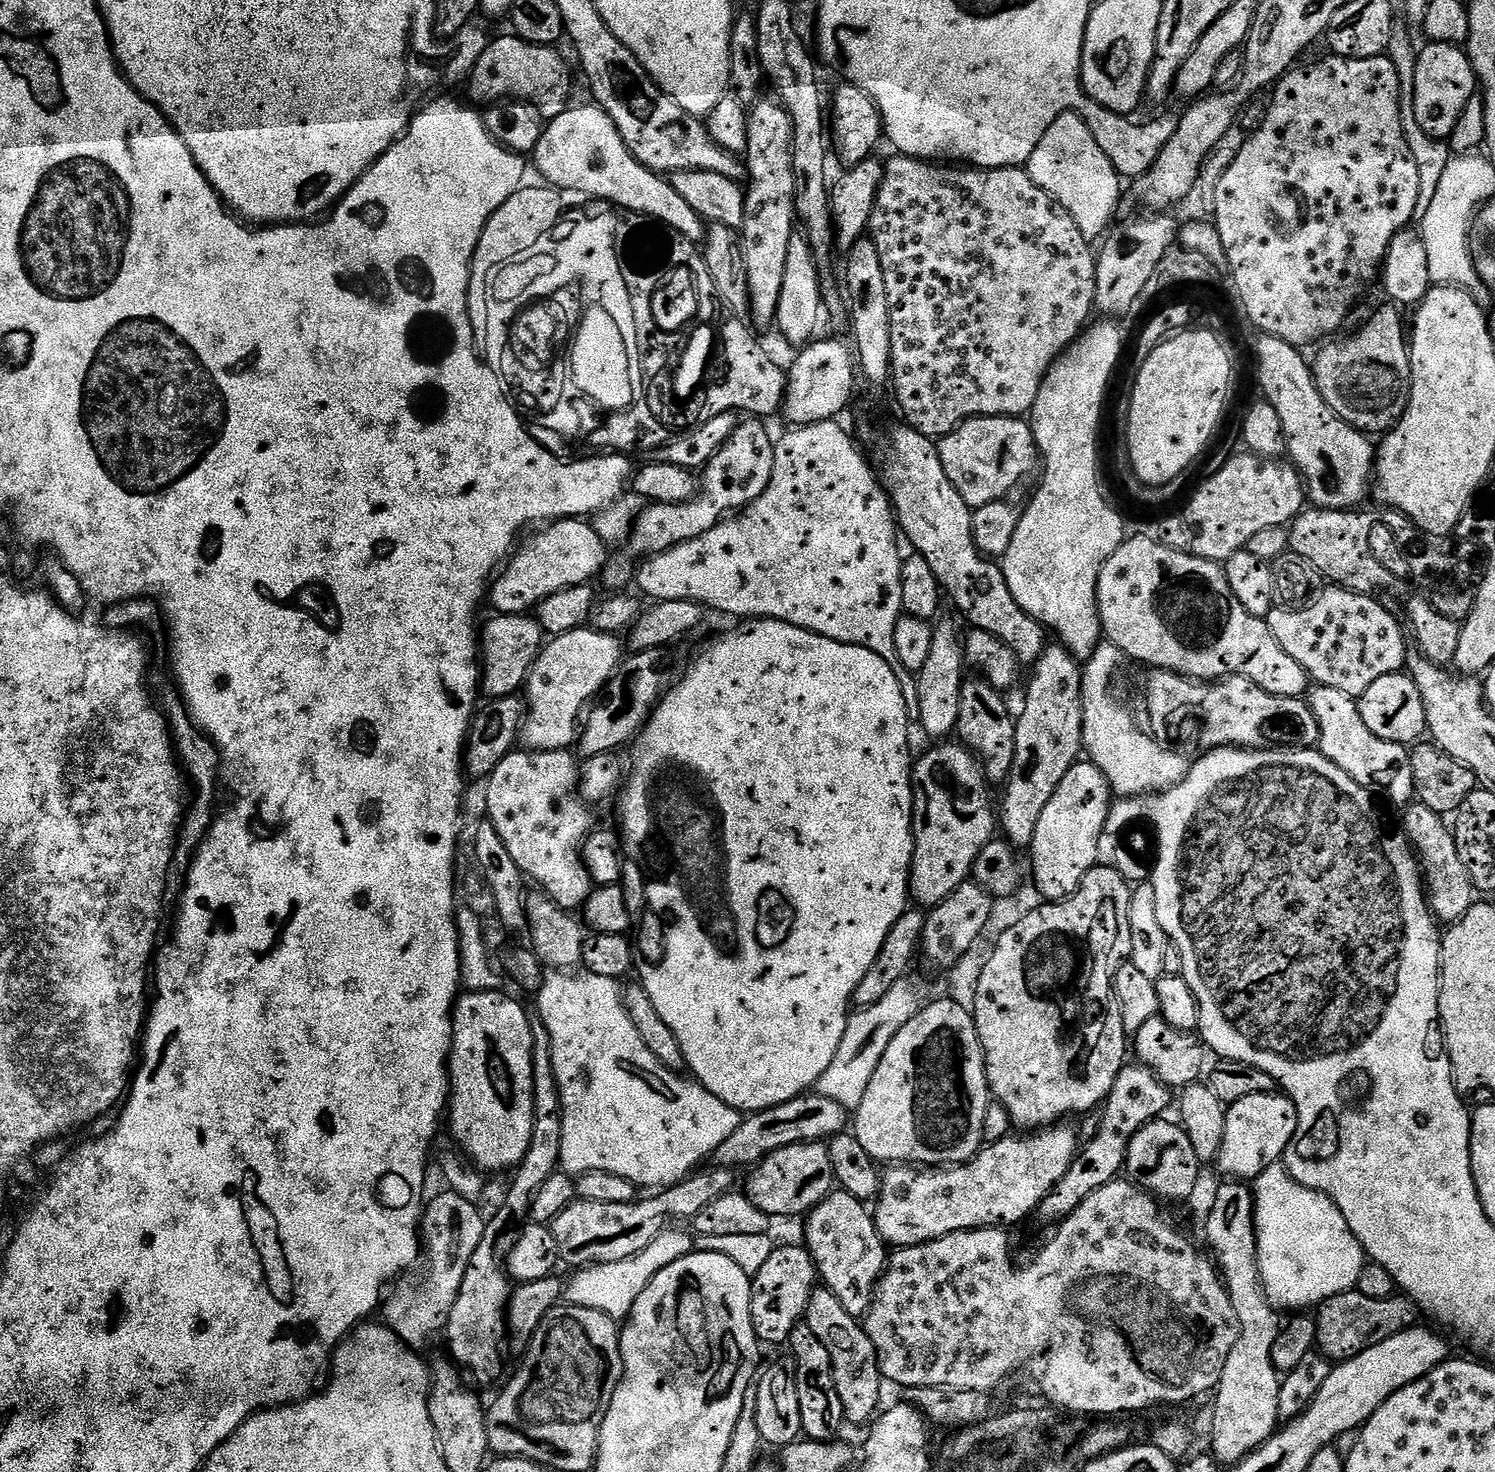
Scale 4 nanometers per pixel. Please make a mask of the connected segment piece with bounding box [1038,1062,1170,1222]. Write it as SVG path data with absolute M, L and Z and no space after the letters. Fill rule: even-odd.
M1139 1062L1125 1063L1124 1069L1114 1078L1114 1086L1108 1099L1102 1105L1099 1113L1100 1125L1096 1133L1088 1140L1088 1145L1081 1147L1076 1154L1076 1160L1066 1170L1064 1177L1057 1182L1054 1190L1039 1206L1038 1216L1044 1220L1059 1222L1064 1220L1074 1210L1098 1190L1098 1186L1106 1186L1117 1179L1125 1171L1124 1163L1130 1142L1142 1126L1151 1120L1161 1119L1168 1108L1170 1089L1151 1070ZM1104 1112L1104 1113L1103 1113Z

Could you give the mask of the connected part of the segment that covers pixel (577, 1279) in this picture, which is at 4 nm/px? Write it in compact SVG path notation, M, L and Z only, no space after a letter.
M665 1230L638 1254L630 1258L622 1258L622 1262L609 1264L593 1264L581 1267L572 1276L572 1281L567 1281L563 1299L574 1306L582 1306L586 1310L598 1310L612 1317L617 1322L627 1320L628 1315L634 1310L634 1302L638 1302L638 1294L650 1286L654 1274L666 1270L670 1262L678 1262L678 1258L688 1255L693 1251L694 1244L684 1232Z

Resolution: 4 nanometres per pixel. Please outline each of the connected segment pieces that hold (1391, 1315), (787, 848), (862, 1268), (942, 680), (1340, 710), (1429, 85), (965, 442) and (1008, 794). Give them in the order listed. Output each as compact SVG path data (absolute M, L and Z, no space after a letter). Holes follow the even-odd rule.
M1343 1292L1334 1298L1324 1301L1314 1312L1316 1323L1315 1347L1333 1362L1343 1362L1362 1354L1362 1350L1370 1350L1370 1346L1378 1346L1386 1338L1403 1332L1417 1323L1417 1305L1403 1294L1393 1294L1385 1300L1366 1298L1366 1294Z
M748 618L748 619L745 619L745 620L744 620L744 621L743 621L743 622L740 622L740 623L737 623L737 624L740 624L740 625L738 625L738 626L737 626L737 628L736 628L736 629L734 629L734 630L733 630L733 632L728 632L728 633L726 633L726 634L725 634L725 636L720 636L720 637L718 637L718 638L717 638L717 640L716 640L716 641L714 641L714 642L713 642L713 644L712 644L712 645L710 645L710 646L709 646L709 648L704 648L704 649L702 649L702 650L701 650L701 652L700 652L700 656L696 656L696 657L694 657L694 658L693 658L693 660L692 660L692 665L690 665L690 666L689 666L689 668L688 668L688 669L686 669L686 670L685 670L685 672L684 672L684 677L682 677L682 678L681 678L681 680L680 680L680 677L679 677L679 679L677 679L677 680L676 680L676 681L675 681L675 683L673 683L673 685L672 685L672 687L671 687L671 688L669 688L669 689L668 689L668 691L667 691L667 692L665 692L665 693L664 693L664 698L663 698L663 700L661 700L661 701L660 701L660 703L659 703L659 704L657 704L657 705L656 705L656 708L655 708L655 709L654 709L654 711L652 711L652 714L651 714L651 716L649 716L649 717L648 717L648 720L647 720L647 722L645 722L645 724L644 724L644 727L643 727L643 728L641 728L641 730L640 730L640 733L639 733L639 735L638 735L638 736L636 736L636 738L635 738L635 739L634 739L634 740L633 740L633 741L632 741L632 743L631 743L631 745L630 745L630 751L632 751L632 769L630 769L630 770L629 770L629 772L628 772L628 769L627 769L627 772L626 772L626 779L625 779L625 780L624 780L624 781L623 781L623 784L622 784L622 787L621 787L621 788L620 788L620 789L619 789L619 792L618 792L618 799L619 799L619 798L620 798L620 828L619 828L619 827L618 827L618 832L619 832L619 836L618 836L618 843L619 843L619 845L620 845L620 847L621 847L621 849L622 849L622 887L623 887L623 890L624 890L624 893L625 893L625 894L626 894L626 906L627 906L627 907L628 907L628 912L629 912L629 914L631 914L631 915L632 915L632 918L633 918L633 921L635 921L635 923L636 923L636 924L637 924L637 925L638 925L638 928L639 928L639 924L640 924L640 944L639 944L639 940L638 940L638 947L637 947L637 948L636 948L636 949L635 949L635 952L634 952L634 968L635 968L635 971L636 971L636 972L637 972L637 973L638 973L638 972L639 972L639 971L640 971L640 977L638 977L638 980L639 980L639 983L640 983L640 984L642 984L642 985L643 985L643 988L644 988L644 990L645 990L645 992L646 992L646 994L648 994L648 995L649 995L649 998L650 998L650 1000L651 1000L651 1002L652 1002L652 1003L653 1003L653 1004L654 1004L654 1009L656 1009L656 1011L657 1011L657 1012L658 1012L658 1016L659 1016L659 1017L660 1017L660 1018L662 1018L662 1022L664 1022L664 1023L665 1023L665 1024L666 1024L666 1026L668 1026L668 1027L669 1027L669 1028L670 1028L670 1031L671 1031L671 1033L672 1033L672 1034L674 1034L674 1038L676 1038L676 1039L677 1039L677 1040L678 1040L678 1044L679 1044L679 1045L680 1045L680 1046L681 1046L681 1050L682 1050L682 1054L683 1054L683 1055L684 1055L684 1063L685 1063L685 1065L686 1065L686 1068L687 1068L687 1071L689 1071L689 1070L690 1070L690 1071L692 1071L692 1072L693 1072L693 1073L692 1073L692 1072L689 1072L689 1073L691 1073L691 1075L692 1075L692 1076L693 1076L693 1077L694 1077L694 1079L695 1079L695 1081L696 1081L696 1083L698 1083L698 1084L701 1084L701 1085L702 1085L702 1086L703 1086L703 1087L704 1087L704 1088L705 1088L705 1089L706 1089L706 1090L710 1090L710 1094L714 1094L714 1098L718 1098L718 1099L719 1099L719 1100L721 1100L721 1101L722 1101L722 1102L726 1102L726 1106L730 1106L730 1107L731 1107L731 1108L733 1108L733 1109L734 1109L734 1110L738 1110L738 1111L739 1111L739 1112L740 1112L740 1113L741 1113L741 1114L751 1114L751 1113L754 1113L754 1112L761 1112L761 1111L762 1111L762 1110L766 1110L766 1109L767 1109L767 1108L773 1108L773 1107L774 1107L774 1106L778 1106L778 1105L779 1105L779 1104L781 1104L781 1103L782 1103L782 1102L790 1102L790 1101L791 1101L791 1100L793 1100L793 1099L794 1099L794 1098L798 1098L798 1097L799 1097L799 1096L803 1096L803 1095L805 1095L805 1093L807 1093L807 1092L808 1092L808 1091L809 1091L809 1090L812 1090L812 1089L815 1089L815 1087L816 1087L816 1083L817 1083L817 1082L818 1082L818 1078L822 1078L822 1074L826 1074L826 1066L830 1066L830 1062L834 1062L834 1054L838 1054L838 1046L842 1046L842 1034L846 1034L846 1026L847 1026L847 1025L848 1025L848 1017L849 1017L849 1015L850 1015L850 1001L851 1001L851 999L852 999L852 995L853 995L853 994L854 994L854 990L855 990L855 989L856 989L856 987L857 987L857 986L858 986L858 982L862 982L862 978L866 978L866 970L870 970L870 966L874 966L874 958L878 958L878 950L882 950L882 942L886 942L886 934L890 934L890 930L891 930L891 929L892 929L892 927L893 927L893 926L894 926L894 922L898 922L898 918L902 918L902 914L903 914L903 913L904 913L904 912L907 912L907 911L909 911L909 908L910 908L910 873L911 873L911 871L912 871L912 851L913 851L913 850L914 850L914 842L913 842L913 841L912 841L912 769L913 769L913 767L914 767L914 760L913 760L913 757L911 757L911 758L910 758L910 757L908 757L908 720L910 720L910 714L909 714L909 712L908 712L908 711L907 711L907 710L906 710L906 698L902 698L902 686L898 686L898 678L897 678L897 677L896 677L896 668L895 668L895 667L893 667L893 665L890 665L890 664L888 664L888 663L886 663L886 662L885 662L885 660L883 660L883 658L881 658L881 656L879 656L879 655L878 655L878 654L874 654L874 650L866 650L866 649L865 649L865 648L863 648L863 647L862 647L862 645L861 645L861 644L843 644L843 643L842 643L842 642L834 642L834 641L833 641L833 640L831 640L831 639L830 639L830 638L826 638L826 637L825 637L825 636L819 636L819 635L818 635L818 634L814 634L814 633L813 633L813 632L811 632L811 631L810 631L810 630L802 630L802 629L801 629L801 628L799 628L799 627L798 627L798 626L794 626L794 625L793 625L793 624L791 624L791 623L790 623L790 622L782 622L782 621L781 621L781 620L758 620L758 619L755 619L755 618ZM836 712L837 712L837 714L838 714L838 715L840 715L840 716L841 716L841 720L840 720L840 724L836 724Z
M833 1190L820 1205L807 1213L806 1219L803 1221L803 1223L805 1222L805 1241L803 1240L803 1243L816 1264L816 1270L823 1287L829 1288L834 1294L834 1298L838 1298L838 1302L842 1302L842 1306L846 1306L846 1314L857 1318L867 1316L876 1293L876 1283L880 1281L886 1267L884 1239L878 1234L873 1213L869 1209L867 1212L864 1208L867 1208L865 1201L854 1198L849 1192Z
M942 620L933 627L930 654L927 655L926 666L922 666L916 682L918 706L915 715L920 716L920 724L924 727L925 734L940 736L936 738L948 738L955 733L960 691L966 679L966 673L964 673L966 661L961 633L956 633L956 628L950 621Z
M1316 686L1307 693L1306 699L1312 707L1314 718L1318 718L1320 753L1330 758L1334 766L1346 770L1346 774L1350 774L1350 778L1354 778L1358 786L1368 789L1369 792L1381 792L1386 799L1401 806L1413 803L1416 791L1412 754L1405 745L1386 742L1386 738L1370 734L1370 726L1362 722L1359 703L1353 697L1342 694L1342 690Z
M1425 43L1425 48L1419 49L1416 57L1416 73L1414 74L1414 114L1417 115L1418 125L1430 137L1444 140L1451 137L1454 126L1458 126L1458 118L1462 118L1462 110L1466 110L1466 102L1477 95L1478 81L1476 71L1467 51L1458 44L1433 44Z
M975 416L964 420L949 436L939 437L938 447L946 478L950 478L954 490L962 494L971 509L1011 497L1016 483L1038 468L1032 425L1015 416Z
M1059 642L1049 643L1044 652L1031 665L1032 677L1028 680L1028 689L1024 692L1024 709L1015 717L1016 741L1014 742L1014 758L1012 769L1006 778L1004 801L998 804L998 824L1002 829L1003 839L1017 850L1028 850L1032 847L1034 830L1038 830L1038 818L1042 818L1042 810L1046 810L1050 798L1058 790L1062 778L1077 764L1082 756L1084 743L1084 700L1080 696L1081 665L1076 657Z

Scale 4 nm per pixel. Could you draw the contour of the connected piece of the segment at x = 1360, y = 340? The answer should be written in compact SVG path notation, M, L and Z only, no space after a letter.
M1384 302L1353 336L1328 342L1333 344L1325 343L1325 348L1317 354L1316 360L1311 361L1312 377L1316 379L1322 398L1326 398L1326 406L1330 406L1338 418L1365 434L1387 433L1396 427L1408 408L1408 396L1412 392L1412 363L1408 357L1410 340L1406 335L1406 320L1400 317L1399 311L1401 309L1395 303Z

